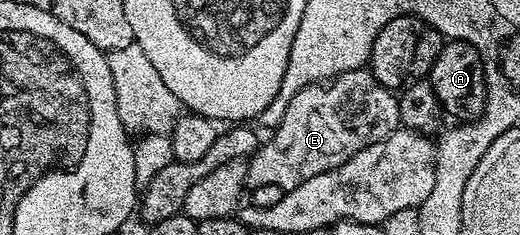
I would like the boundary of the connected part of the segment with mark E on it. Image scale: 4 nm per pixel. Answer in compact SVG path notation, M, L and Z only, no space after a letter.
M368 67L356 68L350 72L344 72L341 76L335 76L328 82L320 84L308 84L287 106L283 118L276 128L272 129L269 144L262 143L257 151L247 161L246 185L250 189L259 186L279 186L283 189L291 189L307 182L307 178L315 178L315 174L323 174L327 170L337 168L347 158L359 154L367 146L371 146L380 140L386 140L392 132L397 131L401 119L399 118L399 106L397 96L390 89L384 88L373 77Z

